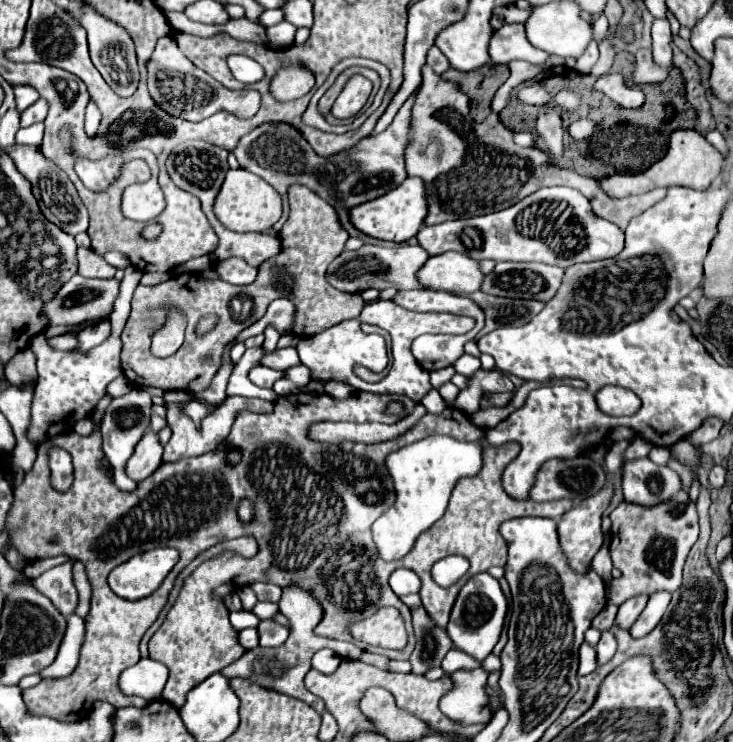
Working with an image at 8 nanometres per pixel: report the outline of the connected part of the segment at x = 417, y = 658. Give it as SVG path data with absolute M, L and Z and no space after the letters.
M408 594L402 598L402 602L412 612L412 624L414 624L414 634L416 634L416 648L410 656L410 664L412 664L414 674L424 674L430 668L440 666L446 652L452 648L452 640L448 638L444 628L432 622L418 594Z

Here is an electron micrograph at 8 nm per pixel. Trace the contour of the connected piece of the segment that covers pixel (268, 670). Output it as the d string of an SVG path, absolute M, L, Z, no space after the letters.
M300 586L283 588L278 608L288 618L291 626L288 640L282 646L276 646L276 648L262 648L262 646L258 646L258 648L246 650L244 656L238 658L236 662L232 662L230 666L226 666L222 670L222 674L226 678L234 678L234 676L248 678L248 680L252 680L252 682L256 682L256 684L260 684L264 688L272 688L276 692L294 696L294 698L306 702L308 706L312 706L318 698L312 692L308 692L306 686L304 686L304 676L310 670L310 658L320 648L334 648L336 642L330 640L330 638L322 638L322 636L314 634L314 628L322 618L322 608L312 597L312 594L302 590Z

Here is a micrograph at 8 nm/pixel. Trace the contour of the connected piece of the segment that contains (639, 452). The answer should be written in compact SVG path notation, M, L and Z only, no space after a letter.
M636 435L634 441L629 445L625 453L625 460L634 460L647 457L653 445L646 442L642 437Z

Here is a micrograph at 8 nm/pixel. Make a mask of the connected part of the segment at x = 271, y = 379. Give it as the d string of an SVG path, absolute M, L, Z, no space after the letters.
M254 366L254 368L250 370L250 374L248 374L250 382L254 382L254 384L260 386L260 388L272 388L272 384L283 376L283 371L264 368L264 366Z

